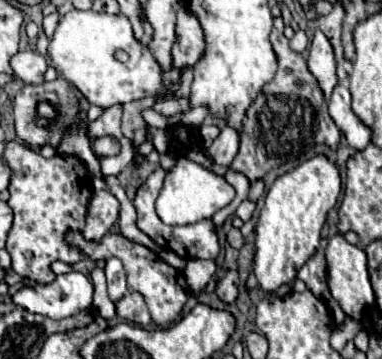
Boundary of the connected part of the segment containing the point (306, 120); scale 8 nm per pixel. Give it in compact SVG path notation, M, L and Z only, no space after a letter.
M275 17L271 43L277 55L279 69L275 79L263 87L263 97L257 97L257 103L249 107L245 115L245 127L241 133L239 153L227 167L231 171L243 173L249 181L257 181L273 167L295 159L303 147L327 143L331 149L337 149L341 137L341 131L337 129L327 111L327 101L317 79L309 71L305 57L289 47L289 39L283 35L283 27L283 17Z

